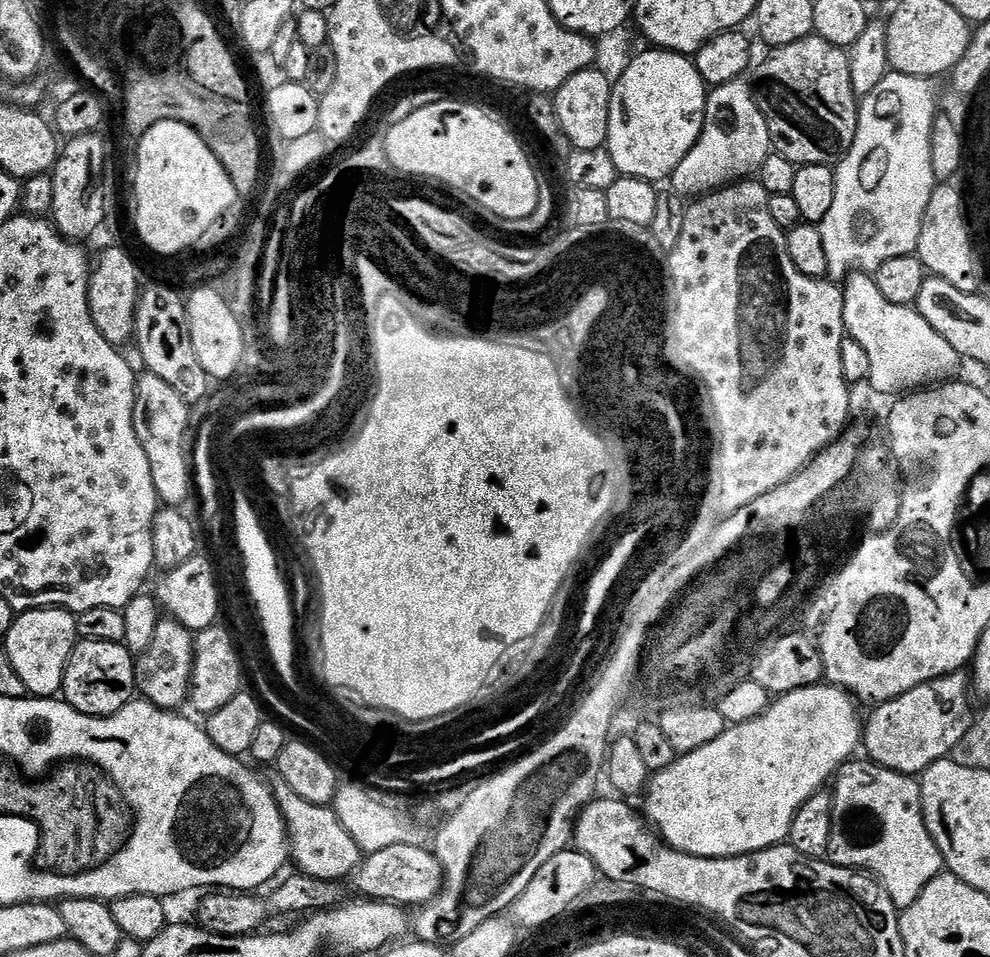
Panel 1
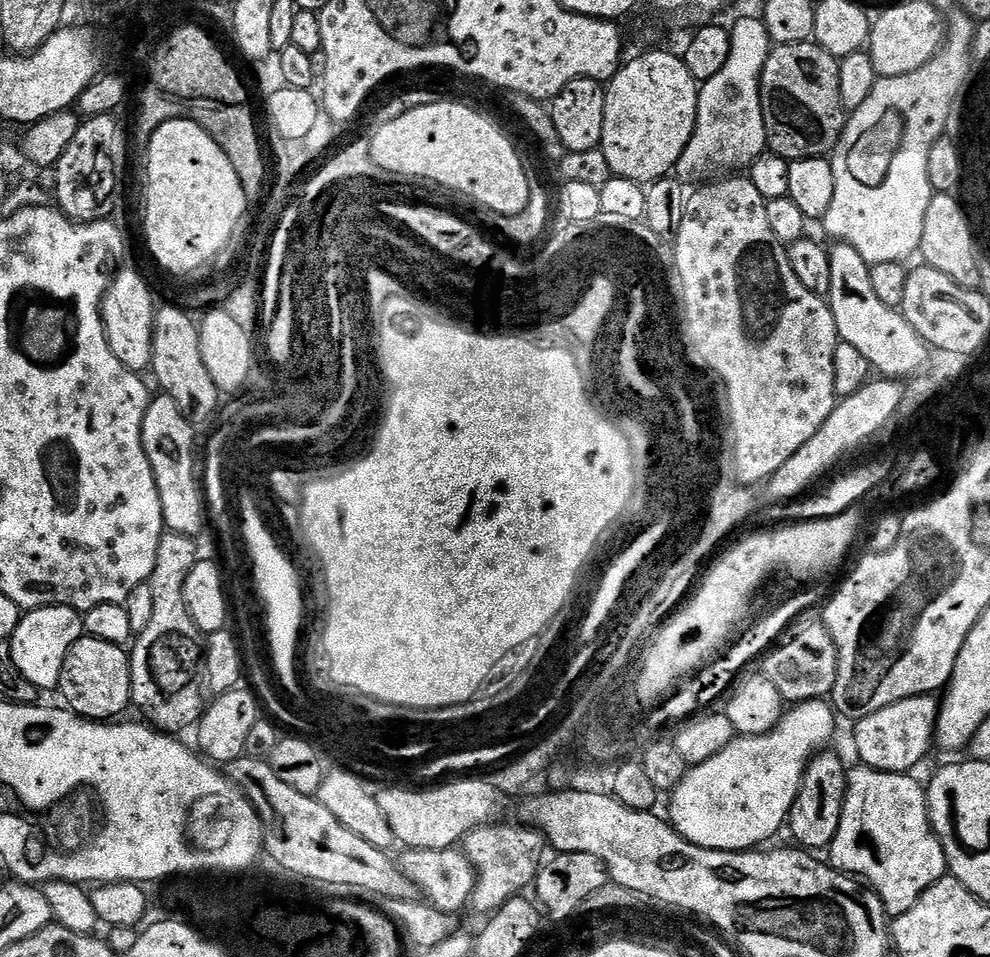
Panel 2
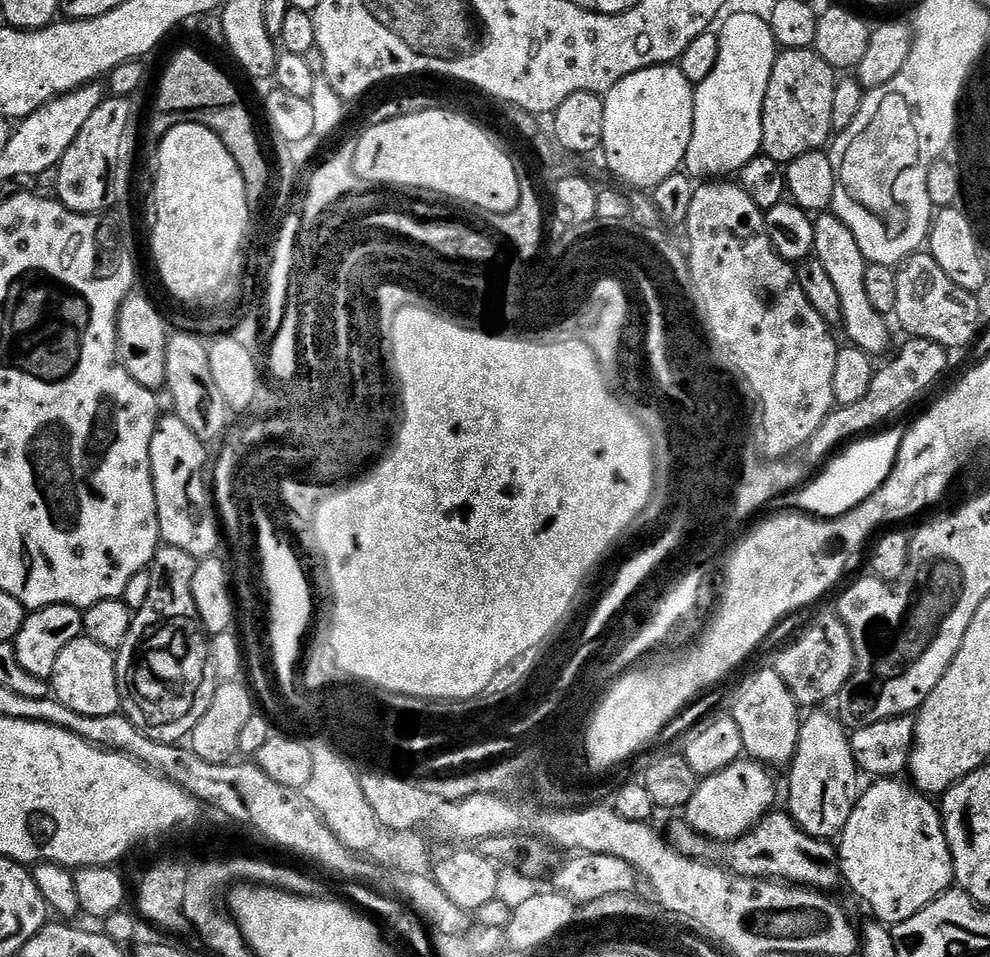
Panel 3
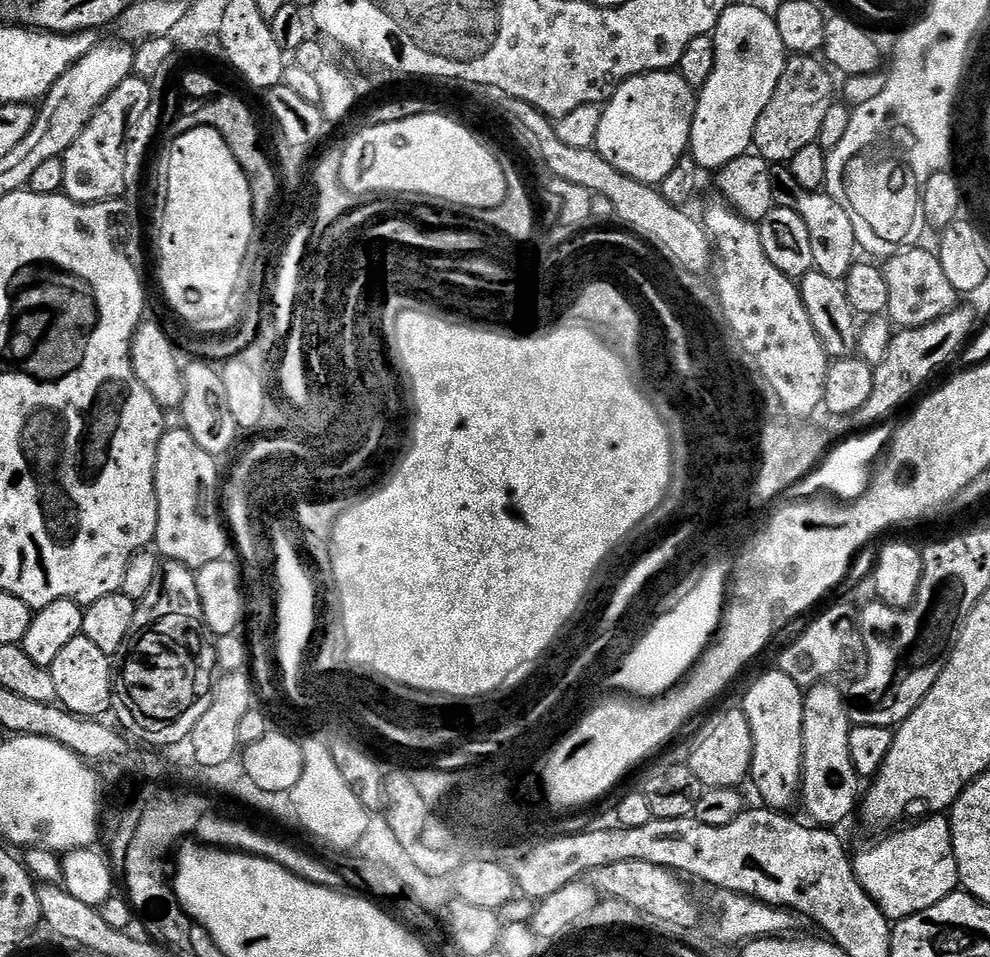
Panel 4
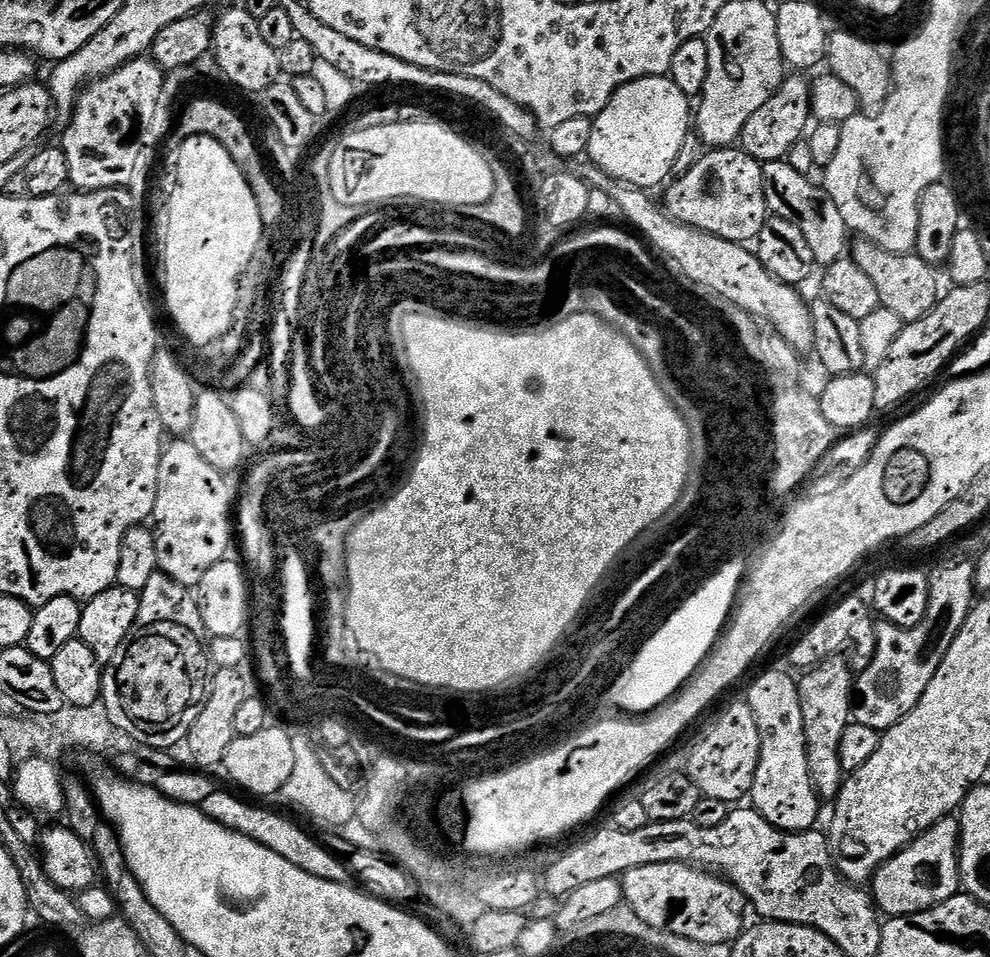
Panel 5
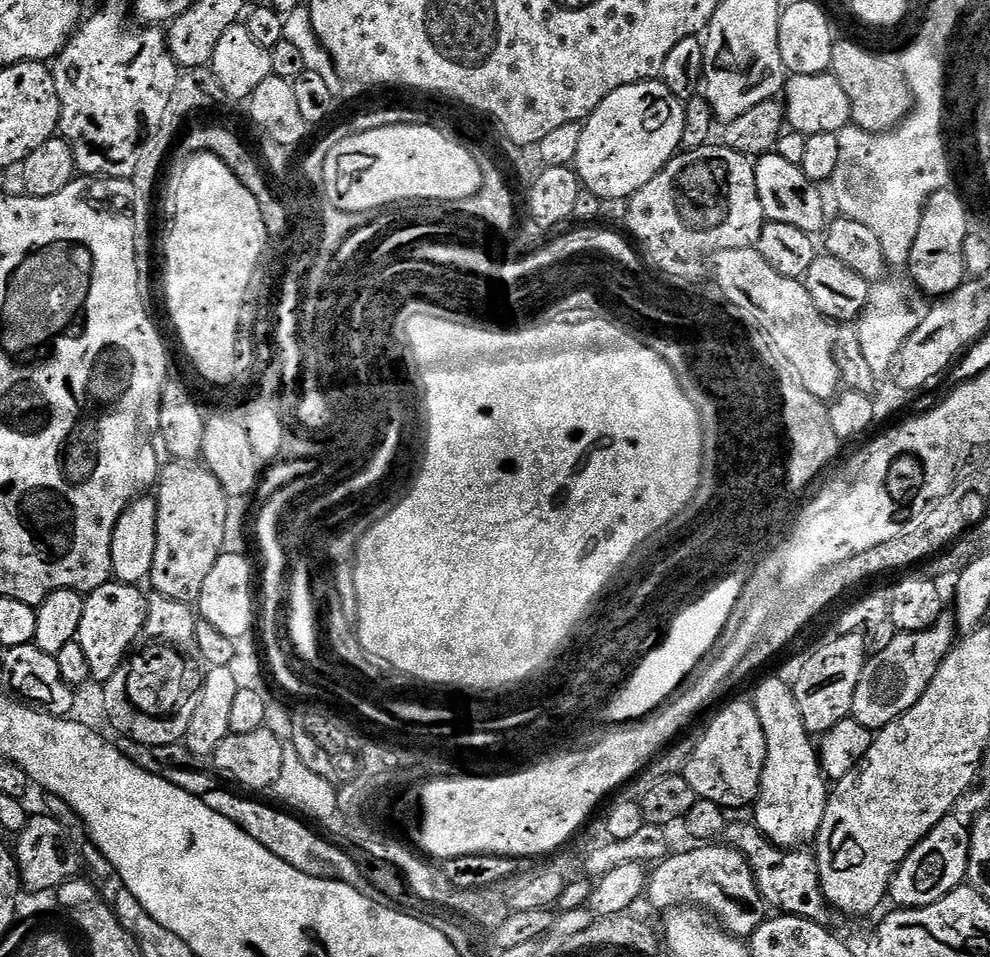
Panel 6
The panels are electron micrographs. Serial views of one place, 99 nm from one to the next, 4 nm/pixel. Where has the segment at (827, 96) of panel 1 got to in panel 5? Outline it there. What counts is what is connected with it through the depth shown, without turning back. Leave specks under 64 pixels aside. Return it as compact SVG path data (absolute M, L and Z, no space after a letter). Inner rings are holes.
M792 74L789 75L787 78L784 79L780 83L780 88L777 90L774 95L771 96L770 99L766 102L766 106L761 106L759 110L757 110L754 114L754 118L750 118L750 122L746 122L746 126L744 127L743 130L740 132L740 138L738 141L739 147L746 153L750 154L754 159L761 161L761 162L767 162L769 160L782 160L785 159L788 155L788 151L797 144L800 140L805 139L806 133L809 131L810 128L810 123L808 124L808 120L811 121L813 119L812 115L812 85L809 83L809 81L806 79L805 81L803 80L802 77L803 75L800 74Z

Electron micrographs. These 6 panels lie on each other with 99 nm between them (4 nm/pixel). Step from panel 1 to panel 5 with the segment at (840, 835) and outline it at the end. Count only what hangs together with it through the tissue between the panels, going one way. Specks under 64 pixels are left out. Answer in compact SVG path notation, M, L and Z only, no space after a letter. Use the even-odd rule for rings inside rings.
M955 815L945 816L930 831L924 832L913 840L891 860L876 871L870 881L870 892L874 903L885 917L912 916L916 912L925 912L942 902L946 902L961 891L960 883L960 821Z

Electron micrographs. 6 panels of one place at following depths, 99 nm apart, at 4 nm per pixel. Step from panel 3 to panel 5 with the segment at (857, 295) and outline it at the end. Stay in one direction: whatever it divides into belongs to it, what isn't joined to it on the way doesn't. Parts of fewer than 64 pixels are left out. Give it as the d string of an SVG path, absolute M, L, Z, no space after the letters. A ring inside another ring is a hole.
M787 159L769 160L763 165L763 170L769 213L794 222L794 226L806 234L806 242L810 242L810 250L814 250L817 265L827 266L845 259L850 248L850 230L828 191L817 181L815 184L811 175L794 170Z

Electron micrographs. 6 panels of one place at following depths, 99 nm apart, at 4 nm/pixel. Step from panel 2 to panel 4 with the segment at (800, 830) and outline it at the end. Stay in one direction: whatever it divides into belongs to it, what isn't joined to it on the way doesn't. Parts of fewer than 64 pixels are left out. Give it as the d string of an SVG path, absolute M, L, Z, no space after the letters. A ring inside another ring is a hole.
M823 682L809 687L804 693L804 713L802 714L802 746L804 753L802 754L802 778L800 779L800 795L799 799L804 800L804 808L808 811L807 819L816 826L840 826L844 819L851 814L852 811L857 811L858 805L862 800L862 778L854 770L854 762L850 758L850 734L853 730L853 723L851 718L848 717L848 706L846 703L846 696L843 691L839 692L834 686L835 683Z

